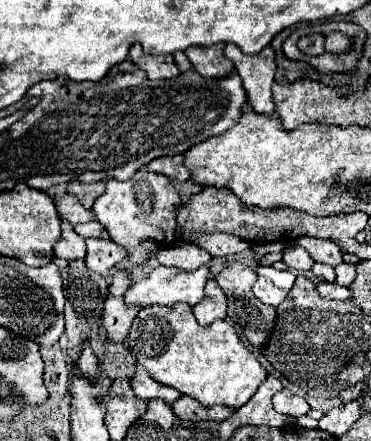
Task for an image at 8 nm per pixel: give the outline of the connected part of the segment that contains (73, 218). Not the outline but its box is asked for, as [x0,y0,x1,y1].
[56,195,94,225]

